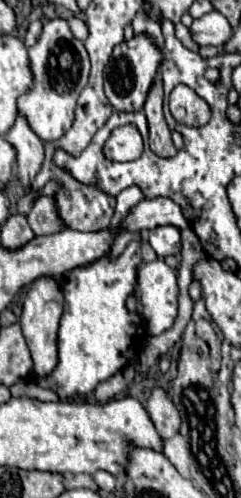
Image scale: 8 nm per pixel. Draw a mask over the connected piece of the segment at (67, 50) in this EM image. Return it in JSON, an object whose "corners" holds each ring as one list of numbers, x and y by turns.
{"corners":[[54,18,44,24,38,42,28,48,28,58,34,84,26,94,18,98,18,110,26,116,30,128,42,140,58,140,64,132,72,128,76,100,88,84,88,52,84,48,84,42,74,38,68,28,68,22,64,18]]}

